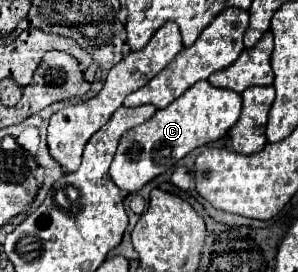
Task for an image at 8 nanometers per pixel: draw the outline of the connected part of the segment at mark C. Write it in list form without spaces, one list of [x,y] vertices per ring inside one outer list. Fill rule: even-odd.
[[[201,80],[165,110],[157,110],[151,120],[131,128],[121,136],[109,174],[113,182],[127,194],[139,192],[147,182],[173,168],[191,150],[223,138],[227,130],[239,120],[239,114],[241,94],[215,88],[207,80]]]

